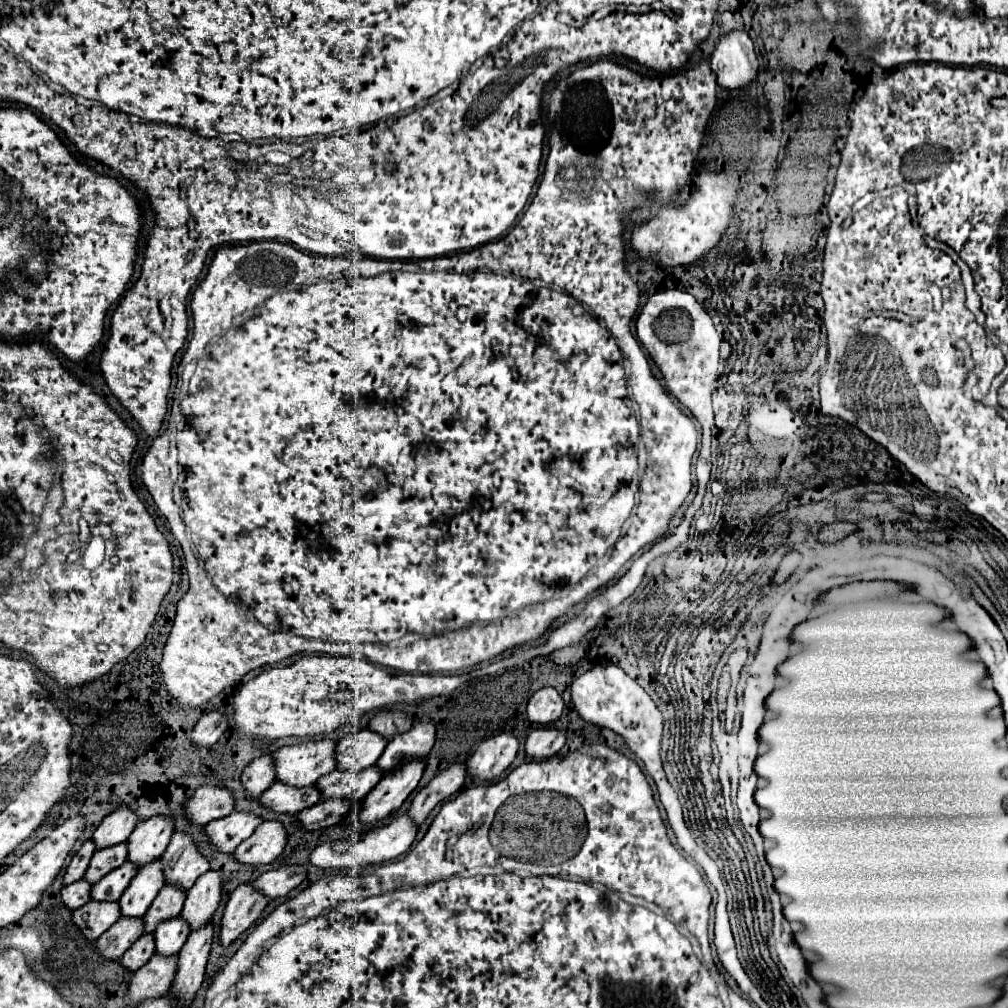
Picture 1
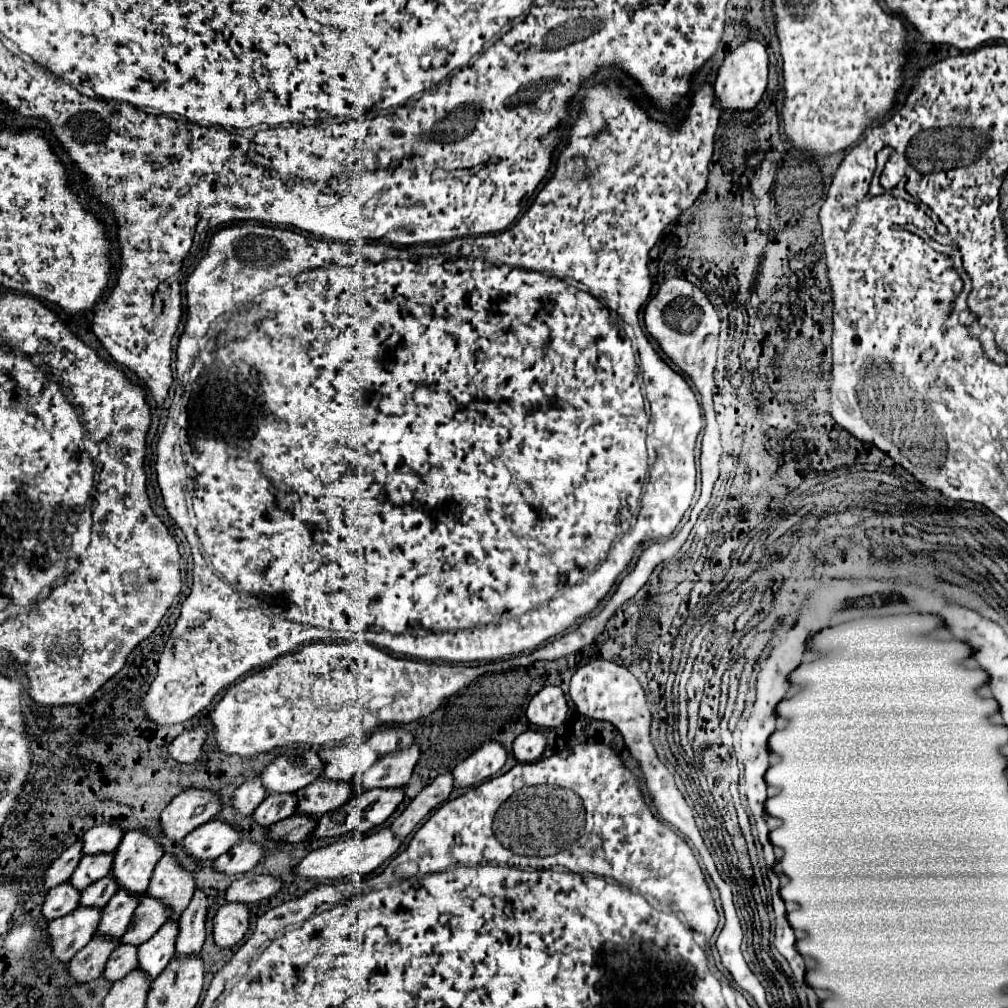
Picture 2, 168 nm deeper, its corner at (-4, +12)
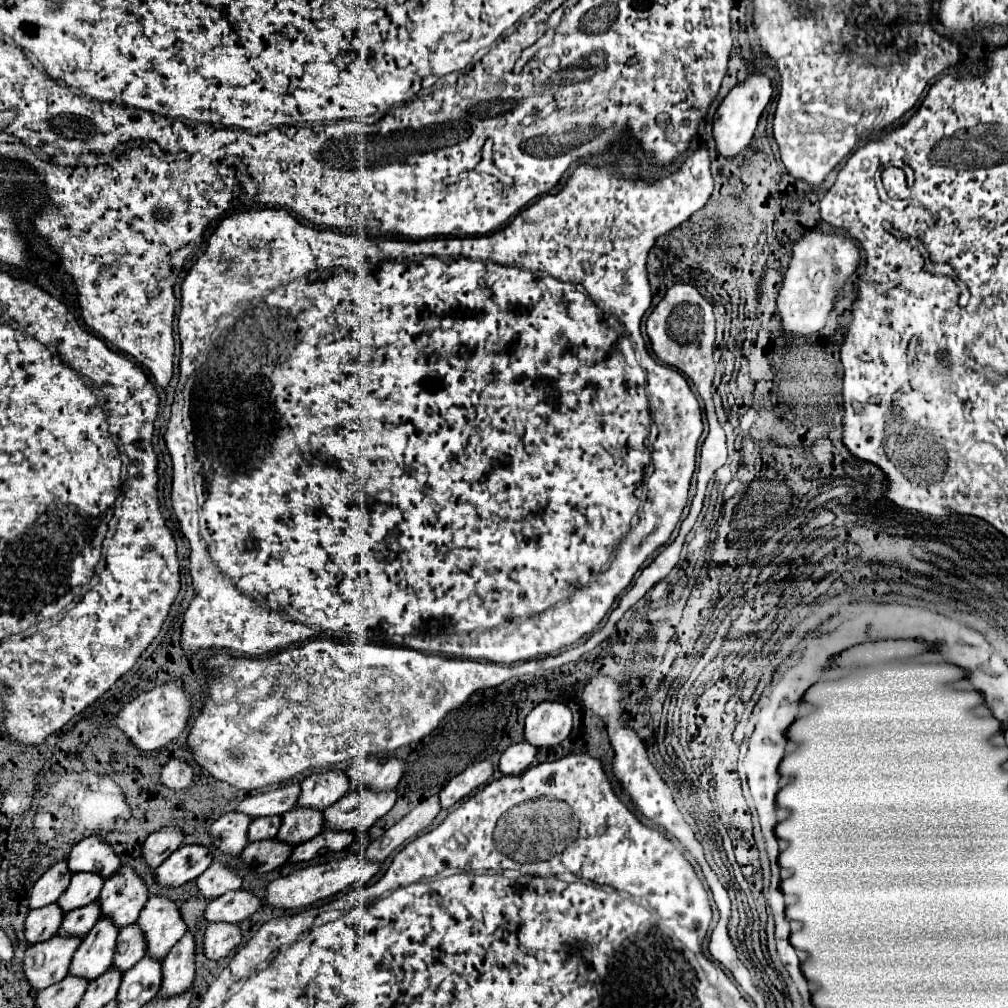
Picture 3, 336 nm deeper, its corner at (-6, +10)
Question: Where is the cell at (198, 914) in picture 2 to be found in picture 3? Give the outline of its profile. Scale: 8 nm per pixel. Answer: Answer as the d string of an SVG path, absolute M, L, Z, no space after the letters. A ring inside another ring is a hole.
M187 934L169 950L163 960L163 982L159 996L175 996L185 992L195 978L195 938Z

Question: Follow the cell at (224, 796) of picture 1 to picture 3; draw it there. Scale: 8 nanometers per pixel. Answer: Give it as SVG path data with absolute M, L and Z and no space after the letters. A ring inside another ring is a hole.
M165 826L165 828L153 832L143 844L145 862L151 868L157 868L171 852L175 852L183 844L183 840L185 840L185 832L181 828Z

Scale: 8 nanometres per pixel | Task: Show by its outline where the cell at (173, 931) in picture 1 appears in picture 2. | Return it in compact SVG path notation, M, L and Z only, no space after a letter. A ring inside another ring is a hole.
M161 926L161 930L147 940L143 946L137 948L137 968L141 972L145 972L147 980L155 980L165 966L169 964L169 960L175 954L175 934L179 932L179 926Z

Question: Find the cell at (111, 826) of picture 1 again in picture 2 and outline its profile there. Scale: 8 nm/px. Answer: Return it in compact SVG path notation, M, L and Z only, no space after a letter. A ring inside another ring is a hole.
M115 824L93 826L83 834L83 854L109 854L115 852L123 832Z

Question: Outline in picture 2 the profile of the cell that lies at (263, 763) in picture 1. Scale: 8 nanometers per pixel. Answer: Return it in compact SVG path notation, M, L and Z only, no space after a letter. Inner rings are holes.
M253 778L235 790L231 804L241 816L249 816L265 800L265 796L267 794L263 794L263 786L259 786L259 778Z

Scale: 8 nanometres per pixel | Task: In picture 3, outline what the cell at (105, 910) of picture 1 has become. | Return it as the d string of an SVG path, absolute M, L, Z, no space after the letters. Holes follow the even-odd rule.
M55 934L41 944L31 944L25 950L23 970L29 984L35 990L43 990L59 980L63 980L69 972L71 958L81 944L81 936L61 936Z

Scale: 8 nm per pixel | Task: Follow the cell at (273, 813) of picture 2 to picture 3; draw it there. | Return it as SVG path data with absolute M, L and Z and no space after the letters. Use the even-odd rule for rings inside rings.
M261 816L261 818L253 820L251 826L249 826L249 842L267 840L267 838L277 836L279 826L281 826L279 816Z

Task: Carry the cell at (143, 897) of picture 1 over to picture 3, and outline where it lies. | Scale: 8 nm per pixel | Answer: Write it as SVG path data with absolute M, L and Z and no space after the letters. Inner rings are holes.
M97 920L97 924L91 928L91 932L81 940L81 946L77 948L69 974L81 976L87 980L95 980L101 976L111 964L113 964L113 948L117 940L119 928L113 928L109 920Z

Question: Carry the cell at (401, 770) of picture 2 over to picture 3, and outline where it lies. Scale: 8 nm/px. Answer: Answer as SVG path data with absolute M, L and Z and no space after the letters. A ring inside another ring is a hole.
M397 788L393 792L347 792L337 804L325 808L325 828L365 832L393 808L395 800Z

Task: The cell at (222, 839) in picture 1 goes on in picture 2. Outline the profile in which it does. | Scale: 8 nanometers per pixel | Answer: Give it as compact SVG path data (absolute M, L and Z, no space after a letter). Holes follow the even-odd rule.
M211 820L181 840L185 854L195 860L215 860L239 840L239 832L221 820Z

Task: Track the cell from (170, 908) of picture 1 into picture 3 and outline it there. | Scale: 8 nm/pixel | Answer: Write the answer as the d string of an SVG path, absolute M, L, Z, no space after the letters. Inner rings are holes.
M131 924L129 928L121 928L119 938L117 938L117 954L113 958L113 966L119 972L127 972L143 956L145 956L145 936L141 936L141 930L137 928L137 924Z

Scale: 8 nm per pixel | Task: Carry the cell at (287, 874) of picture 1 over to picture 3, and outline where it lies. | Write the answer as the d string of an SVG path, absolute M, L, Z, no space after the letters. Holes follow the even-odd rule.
M249 890L225 892L221 900L213 900L207 910L205 918L209 922L241 922L251 916L261 906L261 898Z

